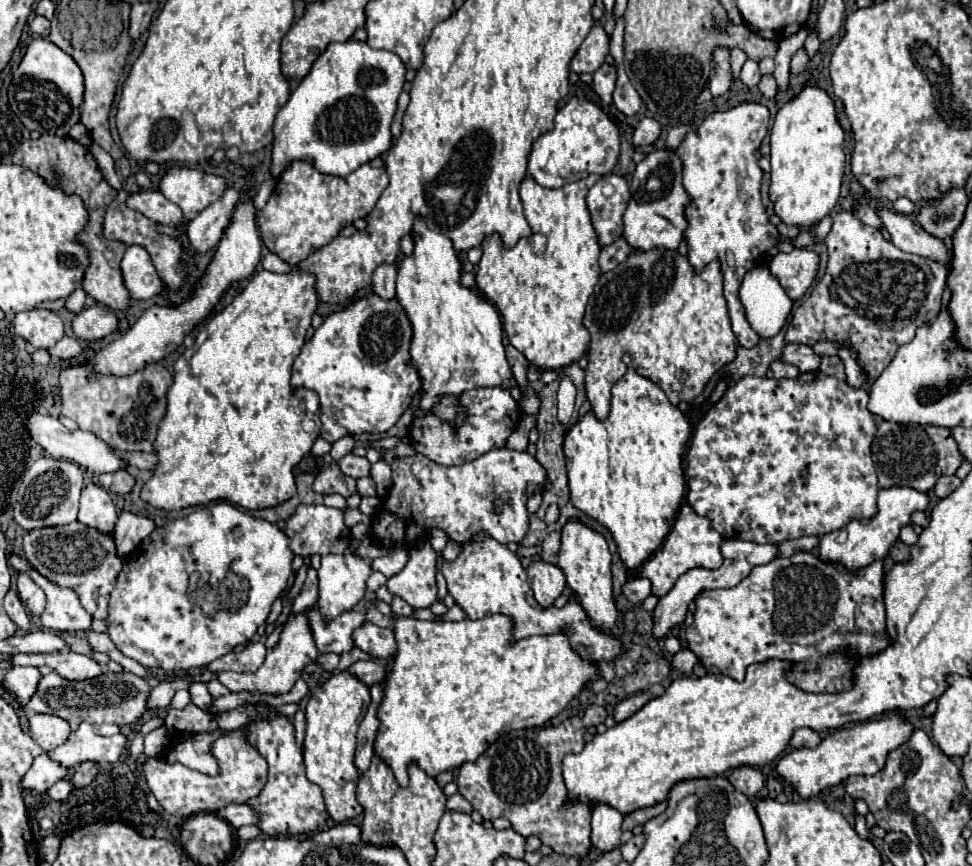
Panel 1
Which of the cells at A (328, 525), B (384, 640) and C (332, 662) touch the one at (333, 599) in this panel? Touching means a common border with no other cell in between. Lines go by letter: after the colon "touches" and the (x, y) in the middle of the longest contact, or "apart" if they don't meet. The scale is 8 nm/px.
A: touches (335, 553)
B: apart
C: apart

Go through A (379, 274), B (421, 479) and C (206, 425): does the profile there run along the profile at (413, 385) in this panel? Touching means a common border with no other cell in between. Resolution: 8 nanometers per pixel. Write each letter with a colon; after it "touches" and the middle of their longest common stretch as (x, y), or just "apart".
A: touches (381, 296)
B: apart
C: touches (301, 386)

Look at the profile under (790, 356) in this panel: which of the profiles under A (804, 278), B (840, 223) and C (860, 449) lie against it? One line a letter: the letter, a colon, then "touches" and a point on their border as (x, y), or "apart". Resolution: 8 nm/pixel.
A: apart
B: touches (800, 343)
C: touches (809, 371)

